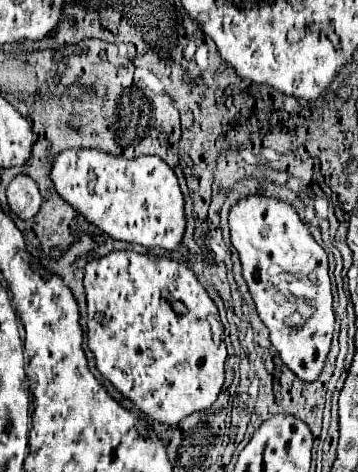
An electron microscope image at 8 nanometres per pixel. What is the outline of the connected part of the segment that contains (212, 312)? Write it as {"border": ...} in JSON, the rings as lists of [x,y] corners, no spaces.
{"border":[[[114,251],[114,253],[104,255],[102,259],[92,259],[86,265],[84,289],[86,289],[86,295],[88,295],[88,347],[96,357],[96,369],[126,399],[130,399],[144,415],[148,415],[150,419],[156,419],[156,421],[160,421],[160,423],[164,423],[168,427],[174,427],[184,417],[188,417],[188,415],[192,415],[196,411],[208,409],[218,399],[222,383],[224,383],[224,361],[226,361],[226,345],[224,345],[224,341],[216,343],[214,333],[212,333],[212,325],[218,323],[218,309],[216,309],[214,301],[208,297],[206,289],[198,283],[196,275],[186,265],[182,265],[178,261],[172,261],[172,259],[164,259],[164,257],[158,259],[158,257],[152,257],[152,255],[140,255],[140,253],[134,253],[134,251]]]}

